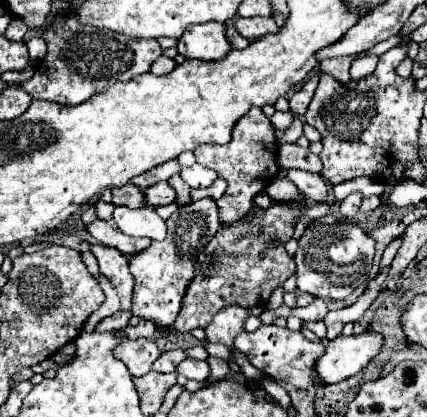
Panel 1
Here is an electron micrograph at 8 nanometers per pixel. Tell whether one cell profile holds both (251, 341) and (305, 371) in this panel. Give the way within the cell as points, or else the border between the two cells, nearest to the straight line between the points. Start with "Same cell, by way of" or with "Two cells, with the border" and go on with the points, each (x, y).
Same cell, by way of (275, 353), (298, 373)

